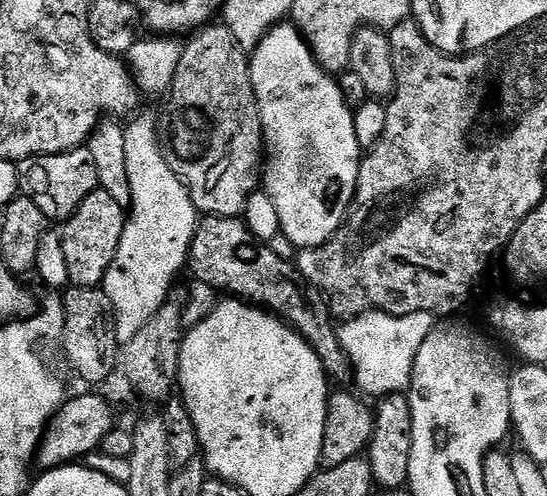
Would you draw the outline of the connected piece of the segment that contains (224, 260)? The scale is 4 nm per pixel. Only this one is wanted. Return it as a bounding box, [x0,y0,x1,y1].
[187,216,353,386]

